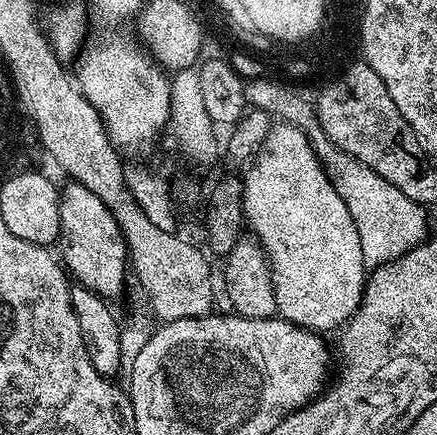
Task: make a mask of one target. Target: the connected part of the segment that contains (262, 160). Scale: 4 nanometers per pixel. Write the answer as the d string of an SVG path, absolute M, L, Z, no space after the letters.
M275 123L270 132L267 133L266 140L263 141L261 148L258 149L258 155L254 157L246 170L247 172L244 172L242 176L242 218L245 227L254 231L252 233L253 239L260 245L261 251L269 263L270 277L276 290L278 316L287 320L290 324L308 328L311 332L319 334L327 334L326 332L332 331L333 328L335 330L341 329L360 306L362 291L366 289L368 269L364 262L364 254L360 250L360 234L356 230L356 222L352 222L352 214L348 214L348 206L344 206L344 198L340 198L340 194L336 194L332 182L326 177L326 171L322 169L322 163L316 158L310 140L295 124Z

